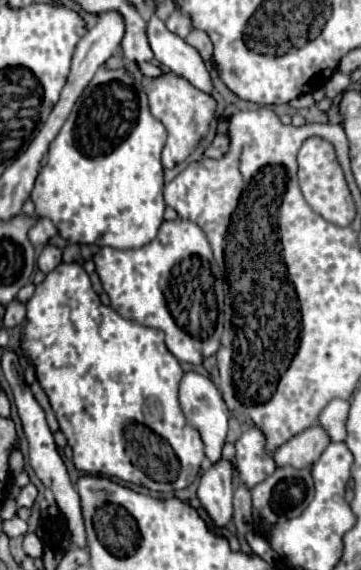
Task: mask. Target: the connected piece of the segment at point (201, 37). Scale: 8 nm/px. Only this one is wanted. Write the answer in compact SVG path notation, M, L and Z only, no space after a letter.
M193 29L193 31L187 35L187 43L193 45L193 47L201 53L203 59L211 59L213 47L211 47L211 41L209 41L209 35L207 35L207 33Z

